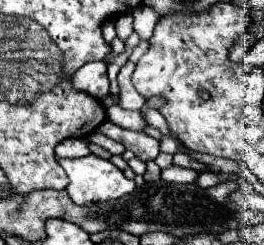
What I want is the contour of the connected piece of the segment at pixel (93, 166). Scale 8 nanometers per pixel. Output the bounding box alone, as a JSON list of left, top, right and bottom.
[58,154,136,204]

